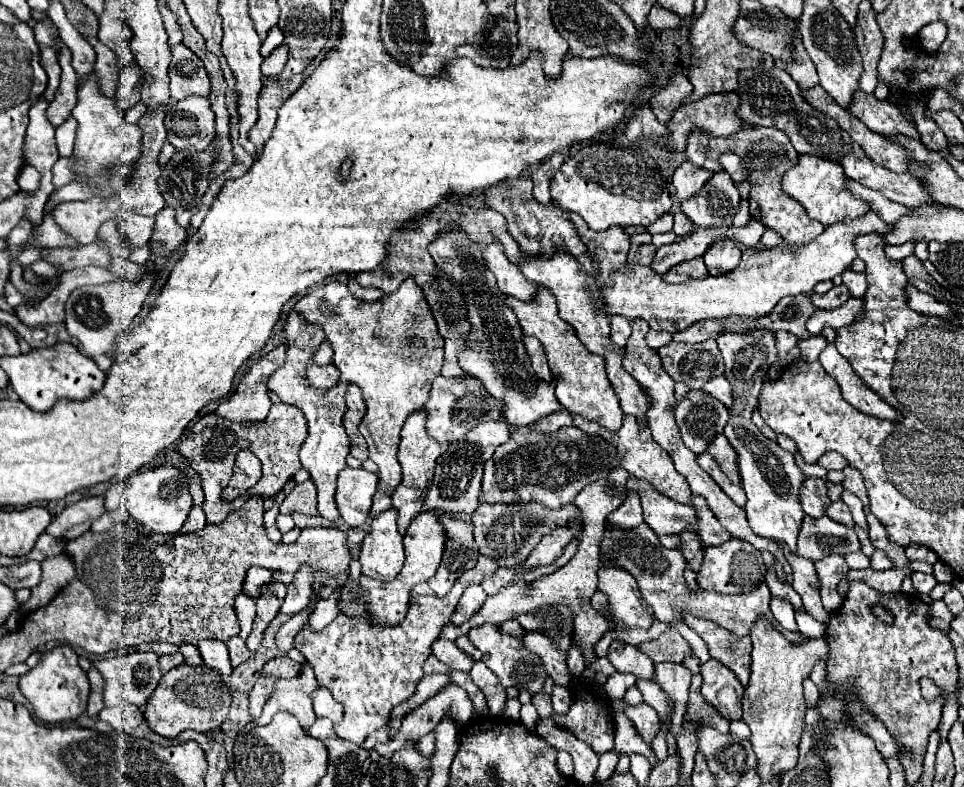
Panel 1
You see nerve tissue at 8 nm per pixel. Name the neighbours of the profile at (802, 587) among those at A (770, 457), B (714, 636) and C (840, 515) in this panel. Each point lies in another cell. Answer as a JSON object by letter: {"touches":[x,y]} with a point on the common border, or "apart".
{"A":{"touches":[788,547]},"B":"apart","C":"apart"}

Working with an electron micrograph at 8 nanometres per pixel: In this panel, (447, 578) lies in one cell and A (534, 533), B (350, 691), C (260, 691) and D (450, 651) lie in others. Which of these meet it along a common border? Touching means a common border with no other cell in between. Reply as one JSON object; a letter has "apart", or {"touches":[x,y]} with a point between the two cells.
{"A":{"touches":[473,536]},"B":{"touches":[457,579]},"C":"apart","D":"apart"}

